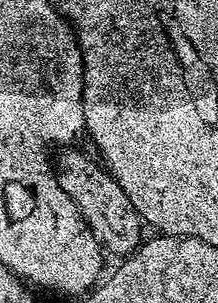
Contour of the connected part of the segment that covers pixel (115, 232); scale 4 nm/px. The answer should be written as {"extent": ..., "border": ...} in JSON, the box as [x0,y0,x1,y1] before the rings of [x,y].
{"extent":[54,145,142,256],"border":[[[65,145],[61,149],[64,151],[57,158],[55,155],[54,158],[56,179],[62,192],[66,192],[70,200],[74,200],[78,212],[84,218],[84,223],[92,229],[93,236],[99,240],[101,247],[109,255],[127,256],[136,253],[142,241],[142,235],[140,235],[142,219],[140,213],[134,208],[134,204],[130,204],[130,196],[122,192],[122,184],[118,184],[116,177],[95,157],[87,158],[82,151],[74,149],[76,148],[73,145]]]}

